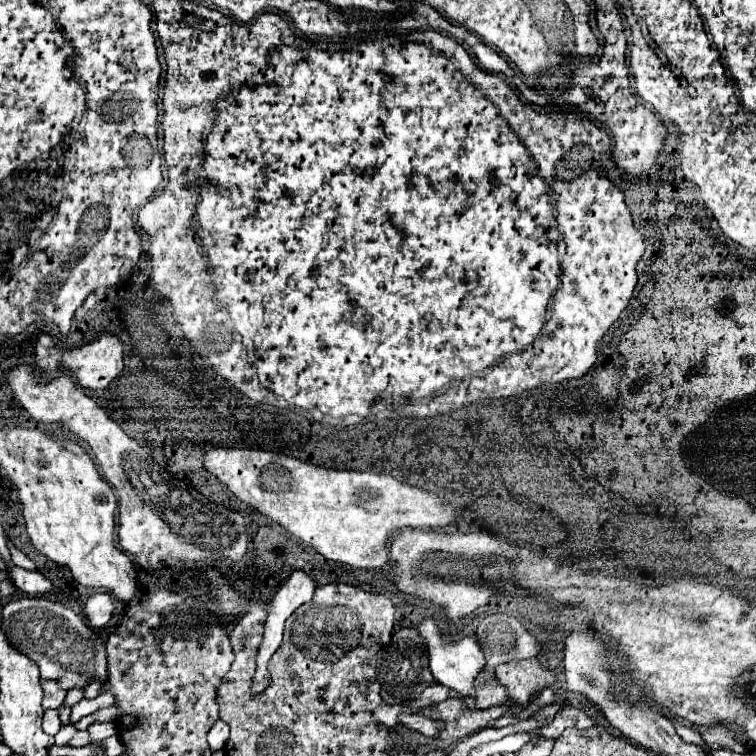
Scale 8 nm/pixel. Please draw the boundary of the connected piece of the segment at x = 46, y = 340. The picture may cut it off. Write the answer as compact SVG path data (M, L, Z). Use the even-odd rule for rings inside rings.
M101 331L101 333L97 333L97 337L91 343L85 343L85 345L73 347L73 349L61 349L53 343L51 335L41 333L37 339L37 345L35 345L35 365L49 375L57 373L57 369L59 371L67 369L75 375L75 379L81 387L105 389L123 369L123 343L117 335L113 335L109 331Z

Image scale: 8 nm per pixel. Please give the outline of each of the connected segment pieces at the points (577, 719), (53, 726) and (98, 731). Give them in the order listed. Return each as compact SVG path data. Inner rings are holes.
M567 705L567 707L563 707L563 709L555 715L555 719L553 719L547 727L543 727L543 729L539 729L539 731L535 731L535 733L545 735L547 739L555 739L555 737L559 737L559 735L563 733L563 729L567 729L567 727L589 729L589 727L595 727L595 725L597 725L595 719L593 719L591 715L587 715L587 711L583 711L581 707L571 707L571 705Z
M58 709L46 710L43 715L43 729L51 735L55 735L61 729L61 719L59 719Z
M109 721L109 723L93 723L89 727L89 733L91 733L91 741L99 743L99 741L103 741L107 737L117 735L117 725L113 721Z

